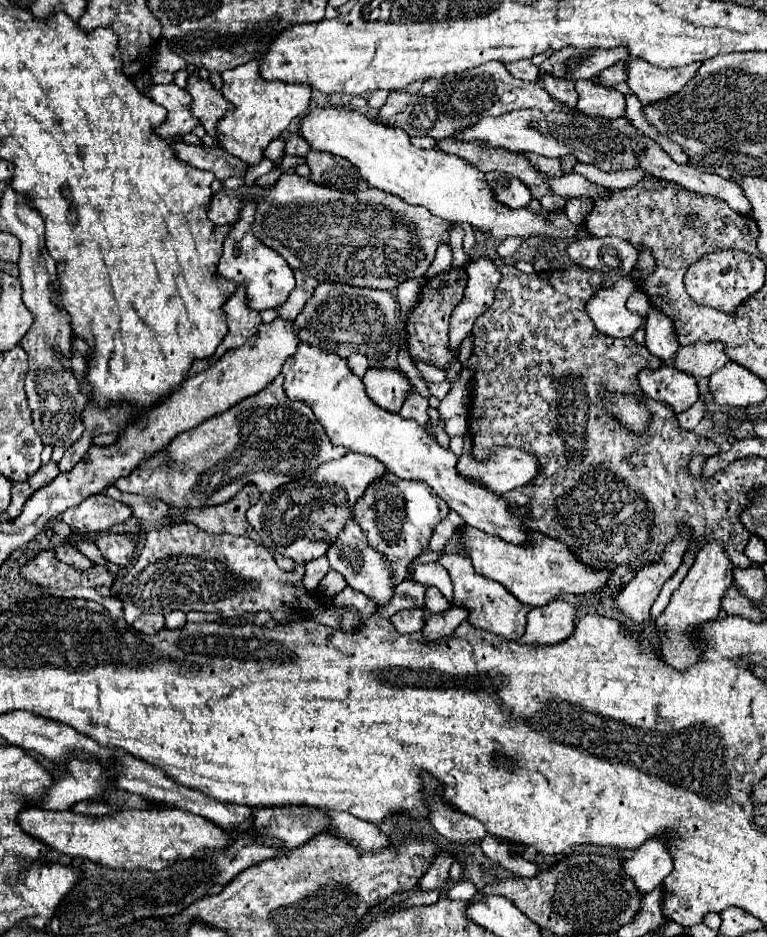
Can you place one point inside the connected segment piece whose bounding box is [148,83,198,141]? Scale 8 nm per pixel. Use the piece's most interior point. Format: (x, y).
(180, 121)

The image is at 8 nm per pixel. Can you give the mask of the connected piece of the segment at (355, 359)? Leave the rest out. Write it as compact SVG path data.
M350 355L348 359L348 367L354 371L354 375L358 375L358 377L362 377L366 371L368 371L368 359L364 357L364 355Z

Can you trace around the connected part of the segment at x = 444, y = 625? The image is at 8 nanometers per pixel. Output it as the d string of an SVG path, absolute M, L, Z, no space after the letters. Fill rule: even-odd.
M450 607L448 611L440 613L440 615L432 615L424 629L422 635L426 641L438 641L442 637L448 637L454 633L454 629L458 625L462 625L468 619L468 611L464 607Z

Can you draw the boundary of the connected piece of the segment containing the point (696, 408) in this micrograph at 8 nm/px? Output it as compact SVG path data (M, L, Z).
M696 401L688 411L684 411L684 413L678 415L678 423L680 423L682 429L692 431L700 423L702 417L704 417L704 403L702 401Z

